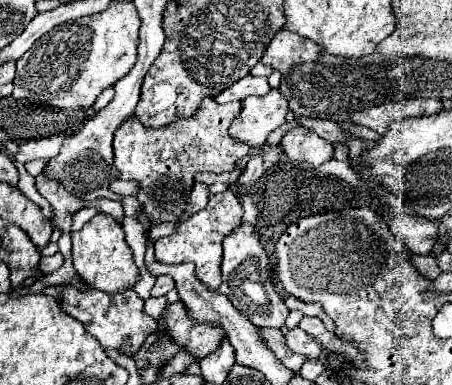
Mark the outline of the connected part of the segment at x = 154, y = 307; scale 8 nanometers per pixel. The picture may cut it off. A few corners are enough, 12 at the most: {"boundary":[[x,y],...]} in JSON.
{"boundary":[[167,296],[147,298],[145,312],[155,320],[169,308]]}

